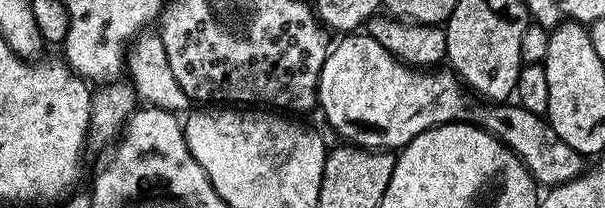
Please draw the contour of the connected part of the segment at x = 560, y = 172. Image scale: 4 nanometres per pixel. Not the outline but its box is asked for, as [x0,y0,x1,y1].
[317,32,587,188]

